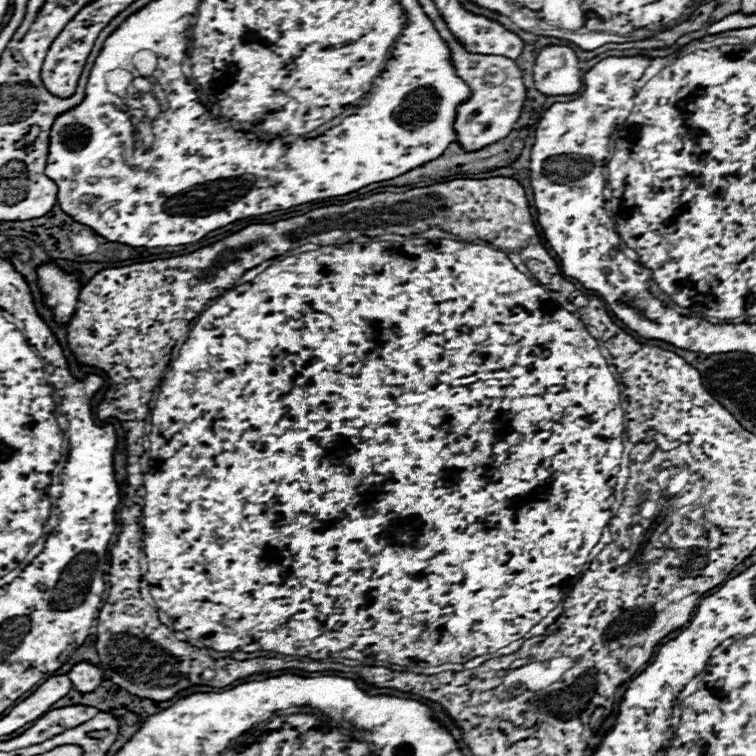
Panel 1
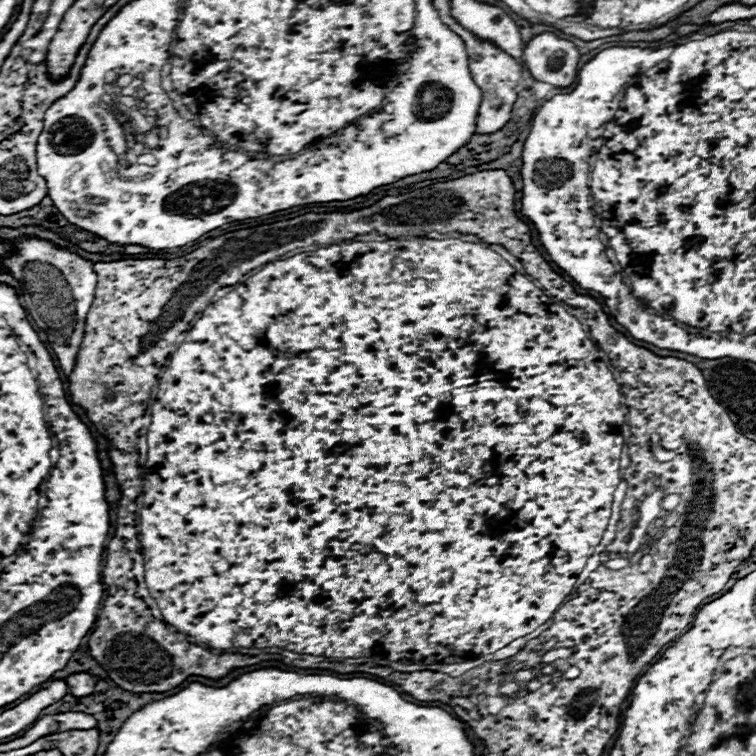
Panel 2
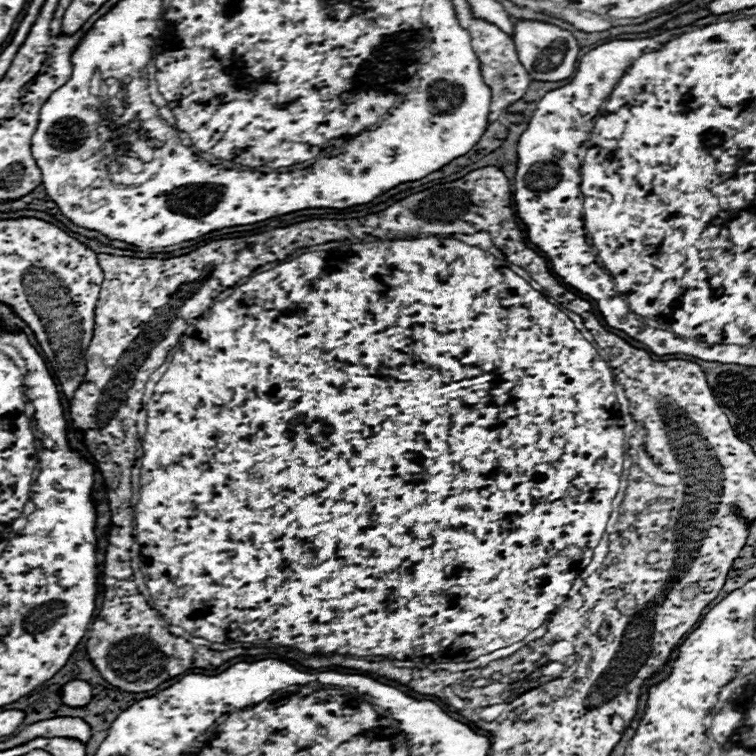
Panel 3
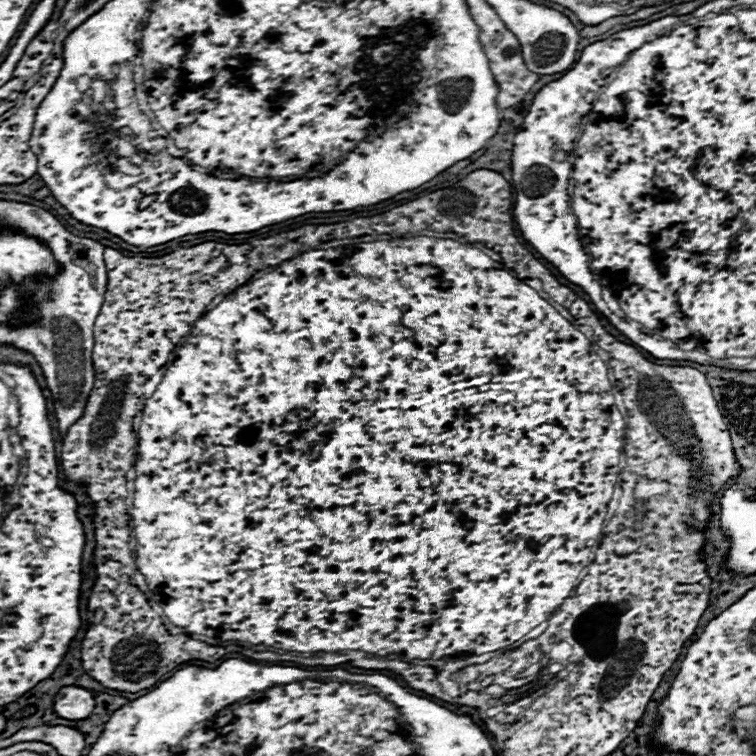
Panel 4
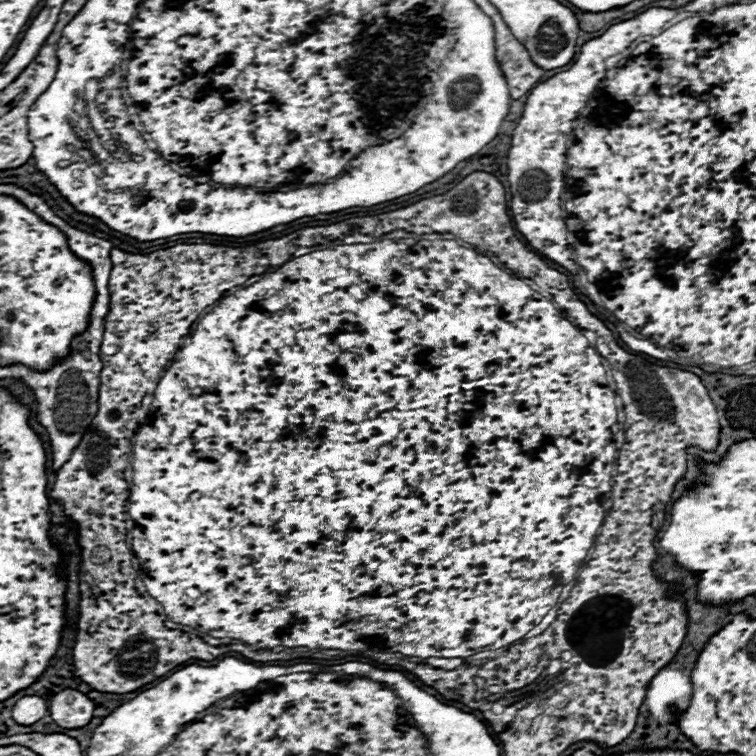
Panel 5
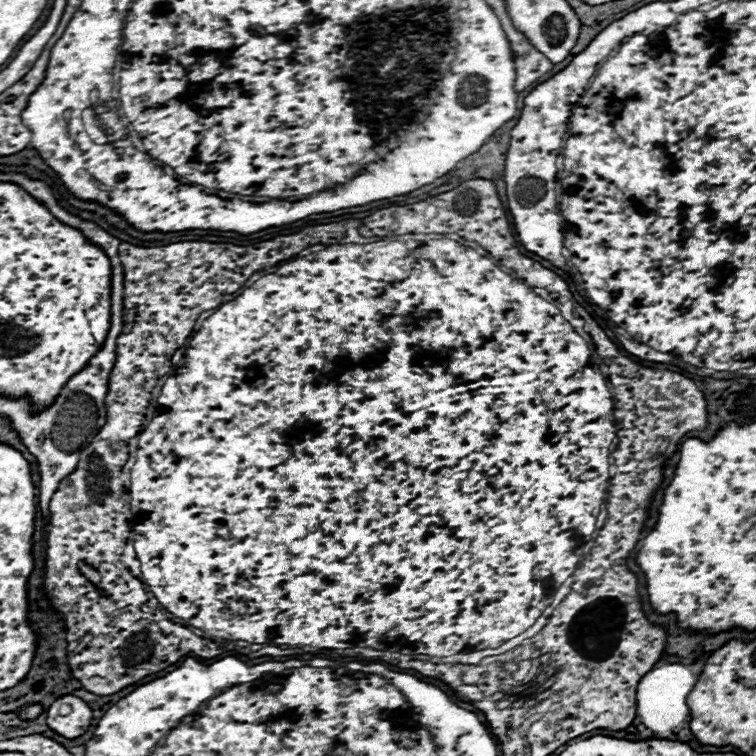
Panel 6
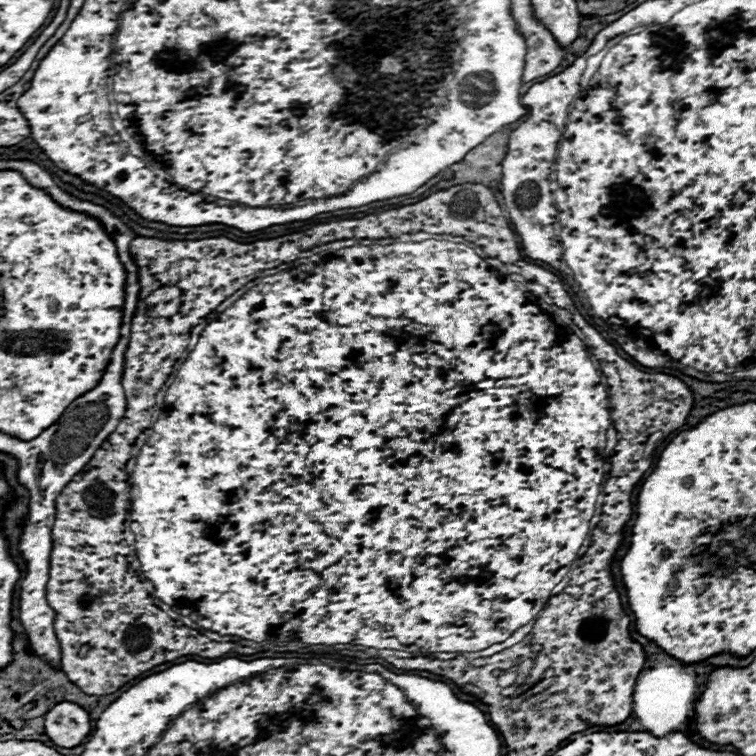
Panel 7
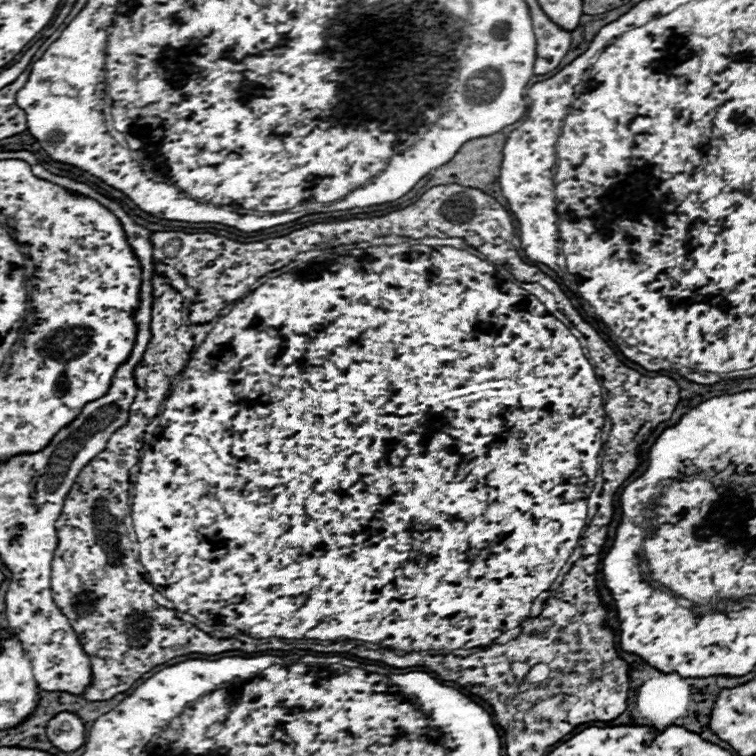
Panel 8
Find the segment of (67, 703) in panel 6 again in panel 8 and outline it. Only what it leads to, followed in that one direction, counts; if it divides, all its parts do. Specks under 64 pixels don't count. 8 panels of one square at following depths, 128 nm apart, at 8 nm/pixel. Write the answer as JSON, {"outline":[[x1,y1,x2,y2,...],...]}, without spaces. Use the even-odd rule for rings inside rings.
{"outline":[[58,712,48,724,46,724,48,740,62,752,74,752,84,744,86,728,74,712]]}

